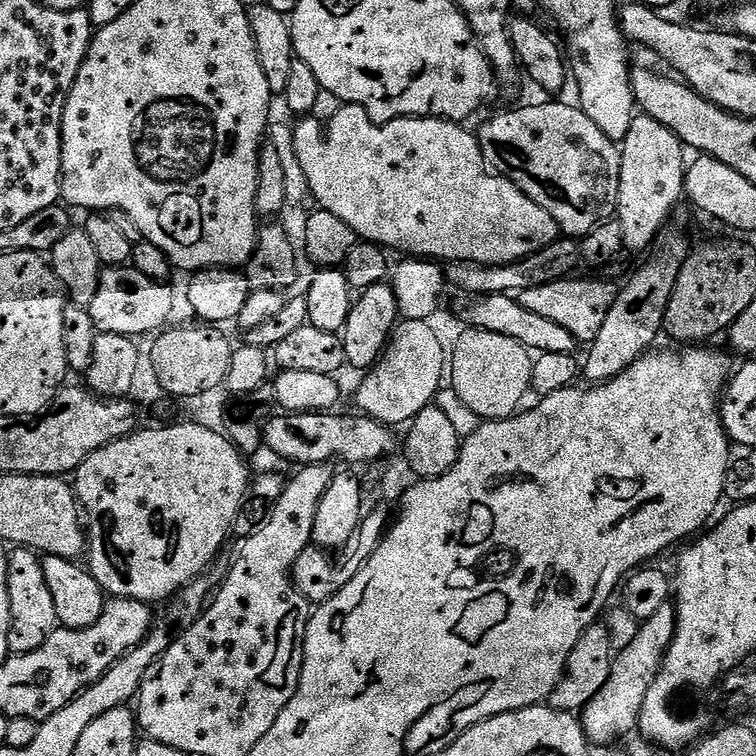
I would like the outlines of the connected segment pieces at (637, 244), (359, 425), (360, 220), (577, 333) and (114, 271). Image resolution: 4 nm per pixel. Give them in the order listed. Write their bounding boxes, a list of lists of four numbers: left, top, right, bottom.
[[616,114,686,253],[264,412,398,466],[294,104,561,264],[518,279,618,346],[87,266,176,338]]

